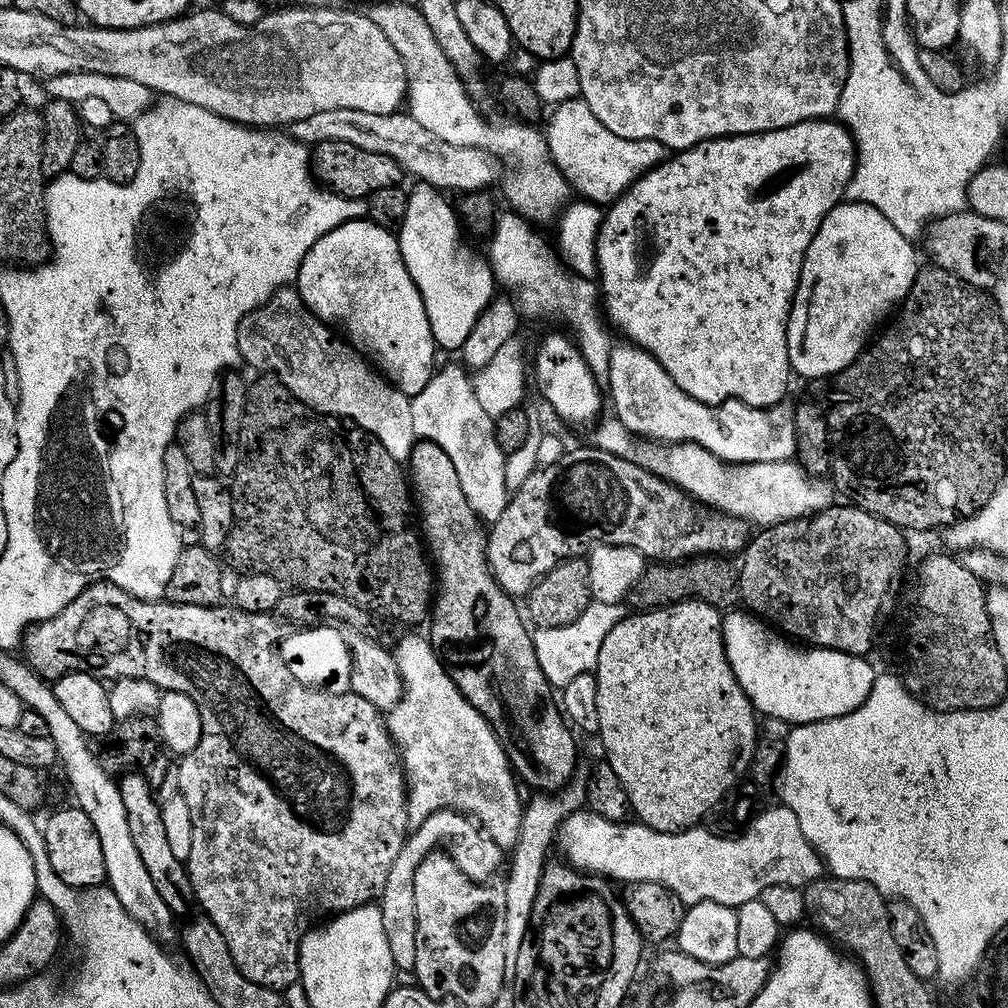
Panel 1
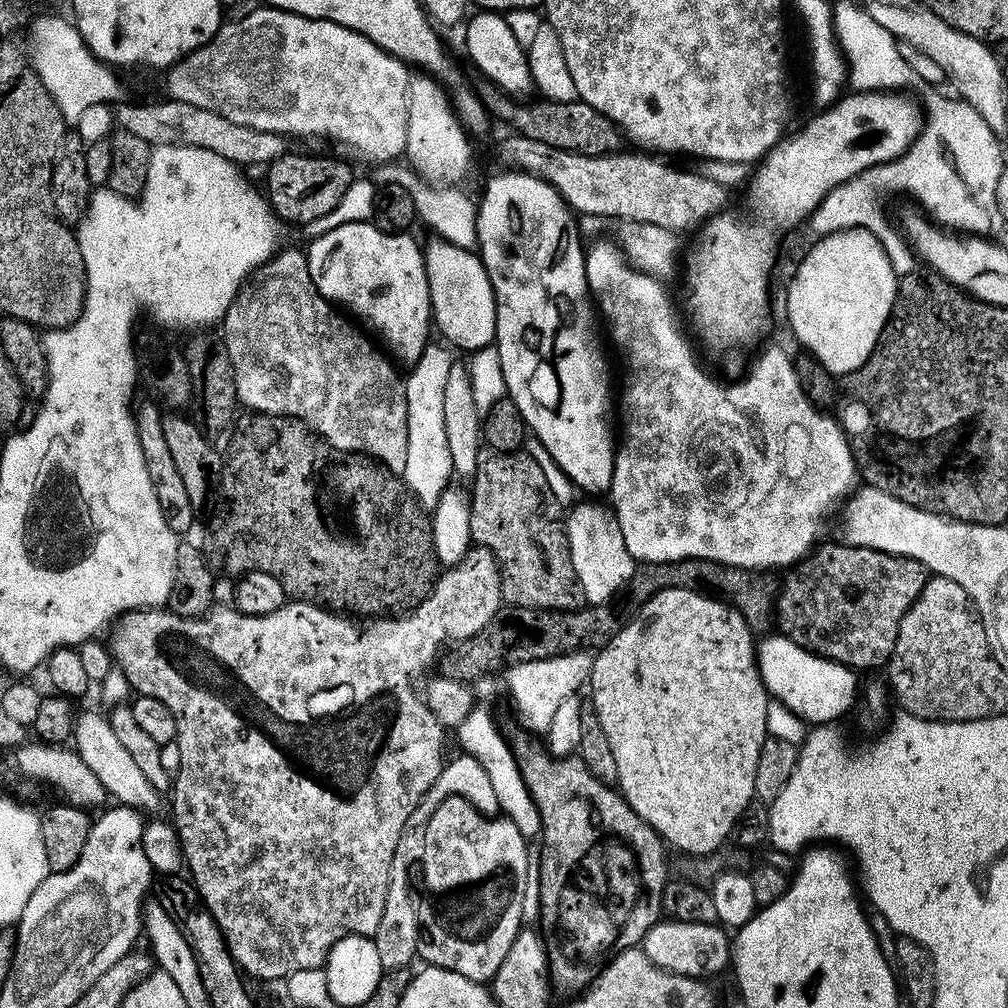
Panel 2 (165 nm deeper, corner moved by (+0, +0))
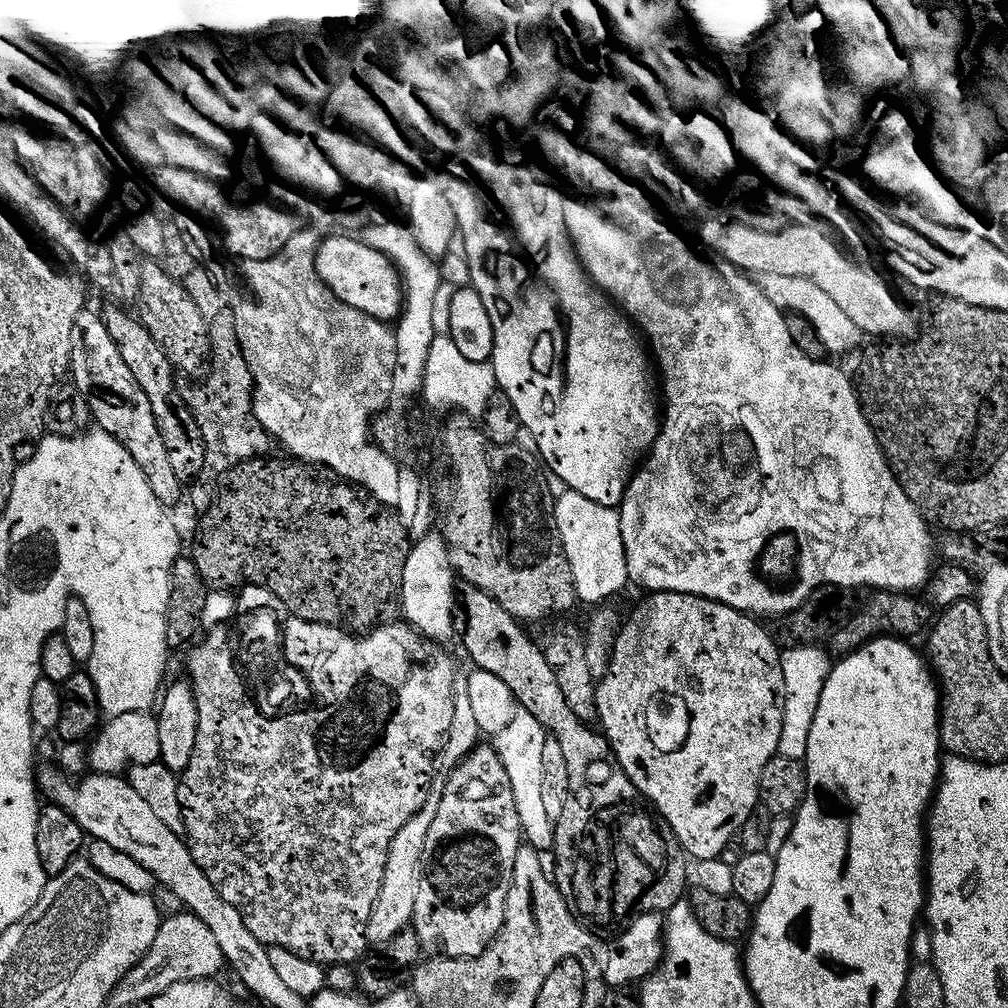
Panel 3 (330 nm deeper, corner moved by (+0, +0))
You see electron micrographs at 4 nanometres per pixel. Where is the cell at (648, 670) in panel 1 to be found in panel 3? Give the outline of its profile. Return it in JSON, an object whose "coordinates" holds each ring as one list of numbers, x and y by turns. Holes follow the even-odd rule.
{"coordinates":[[652,592,621,623,612,652,608,656,608,669,599,677,596,686,596,714,602,735,612,748,612,755,627,774,629,781,641,794,641,797,663,818,670,830,678,838,680,847,693,861,714,859,721,855,728,843,733,843,739,833,742,822,754,810,760,798,758,782,762,766,772,756,777,755,778,734,782,734,782,706,786,682,782,682,781,649,773,633,763,628,757,617,739,612,737,608,726,606,717,600,708,600,705,596,685,596,683,592]]}

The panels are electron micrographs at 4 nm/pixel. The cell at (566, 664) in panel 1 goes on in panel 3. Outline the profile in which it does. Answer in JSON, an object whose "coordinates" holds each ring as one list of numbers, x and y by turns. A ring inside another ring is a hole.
{"coordinates":[[517,707,514,718,495,733,492,744,510,779,514,794,515,809,518,812,523,839,539,852,551,851,553,846,554,822,543,805,542,791,542,749,548,733,541,723,525,708]]}

